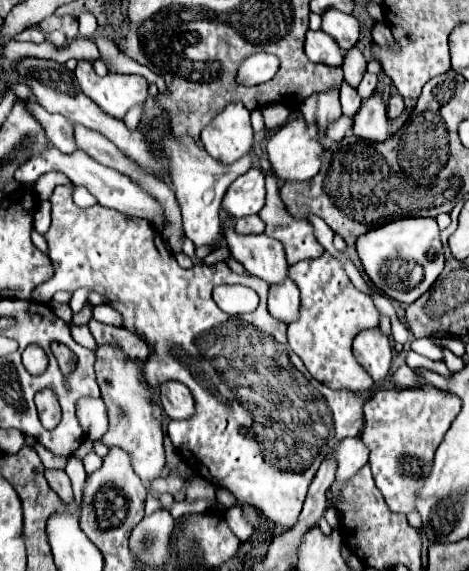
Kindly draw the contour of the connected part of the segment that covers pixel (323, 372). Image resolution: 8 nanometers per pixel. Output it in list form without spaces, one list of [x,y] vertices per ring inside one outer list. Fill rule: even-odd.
[[[323,253],[317,259],[305,259],[289,267],[289,277],[301,291],[301,317],[287,327],[291,349],[301,357],[307,371],[329,389],[349,389],[369,393],[373,379],[361,369],[351,353],[351,341],[365,329],[379,327],[379,311],[371,297],[357,291],[339,259]]]

